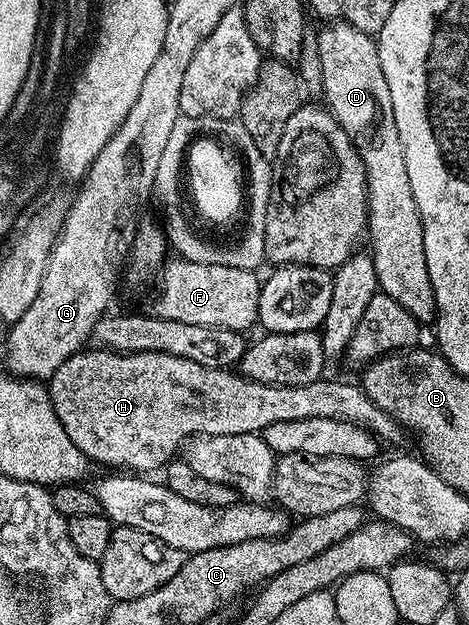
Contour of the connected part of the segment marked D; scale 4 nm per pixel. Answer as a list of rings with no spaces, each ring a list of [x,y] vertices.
[[[342,20],[324,26],[327,27],[320,32],[319,39],[313,42],[320,54],[322,101],[337,124],[345,128],[361,156],[361,164],[365,164],[366,237],[369,242],[371,238],[369,255],[376,270],[378,289],[397,300],[397,304],[420,324],[434,323],[435,293],[433,280],[429,280],[429,264],[425,264],[425,232],[417,200],[413,200],[413,188],[409,188],[409,172],[405,168],[401,136],[393,114],[393,96],[389,96],[385,72],[381,72],[379,43],[372,35]]]

